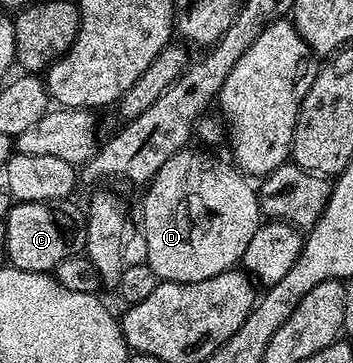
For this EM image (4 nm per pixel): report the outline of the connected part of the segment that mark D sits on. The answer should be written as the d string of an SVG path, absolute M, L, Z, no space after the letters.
M186 148L171 156L144 191L144 257L146 265L150 266L160 281L191 283L232 269L244 257L247 244L251 242L263 218L258 191L254 186L252 188L250 179L236 165L193 149Z

